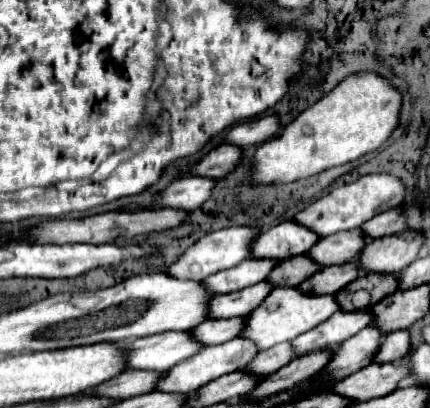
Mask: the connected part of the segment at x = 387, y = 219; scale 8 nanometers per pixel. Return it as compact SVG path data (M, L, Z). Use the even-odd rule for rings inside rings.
M400 208L382 212L382 214L374 216L372 220L368 220L368 222L364 222L360 226L360 230L362 230L366 240L382 238L382 236L392 236L392 234L402 232L404 228L406 228L406 222L404 222L404 214L400 212Z

